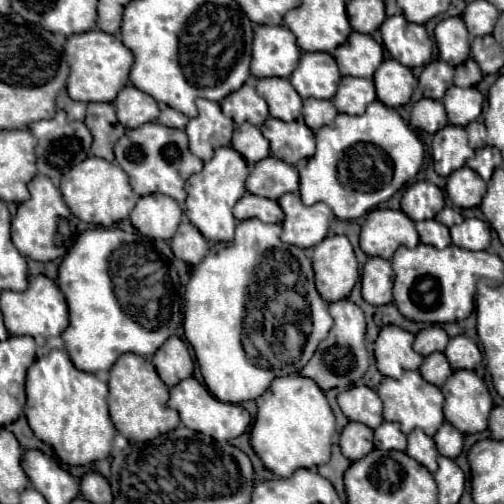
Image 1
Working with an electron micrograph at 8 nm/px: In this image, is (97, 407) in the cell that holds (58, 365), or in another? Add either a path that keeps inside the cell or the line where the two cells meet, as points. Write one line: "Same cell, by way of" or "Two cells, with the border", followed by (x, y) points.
Same cell, by way of (74, 398)

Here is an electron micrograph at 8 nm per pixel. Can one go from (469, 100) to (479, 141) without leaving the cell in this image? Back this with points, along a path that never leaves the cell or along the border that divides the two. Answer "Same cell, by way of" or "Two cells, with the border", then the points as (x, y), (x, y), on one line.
Two cells, with the border (465, 127), (467, 127), (470, 123), (473, 123), (475, 120), (483, 118)

